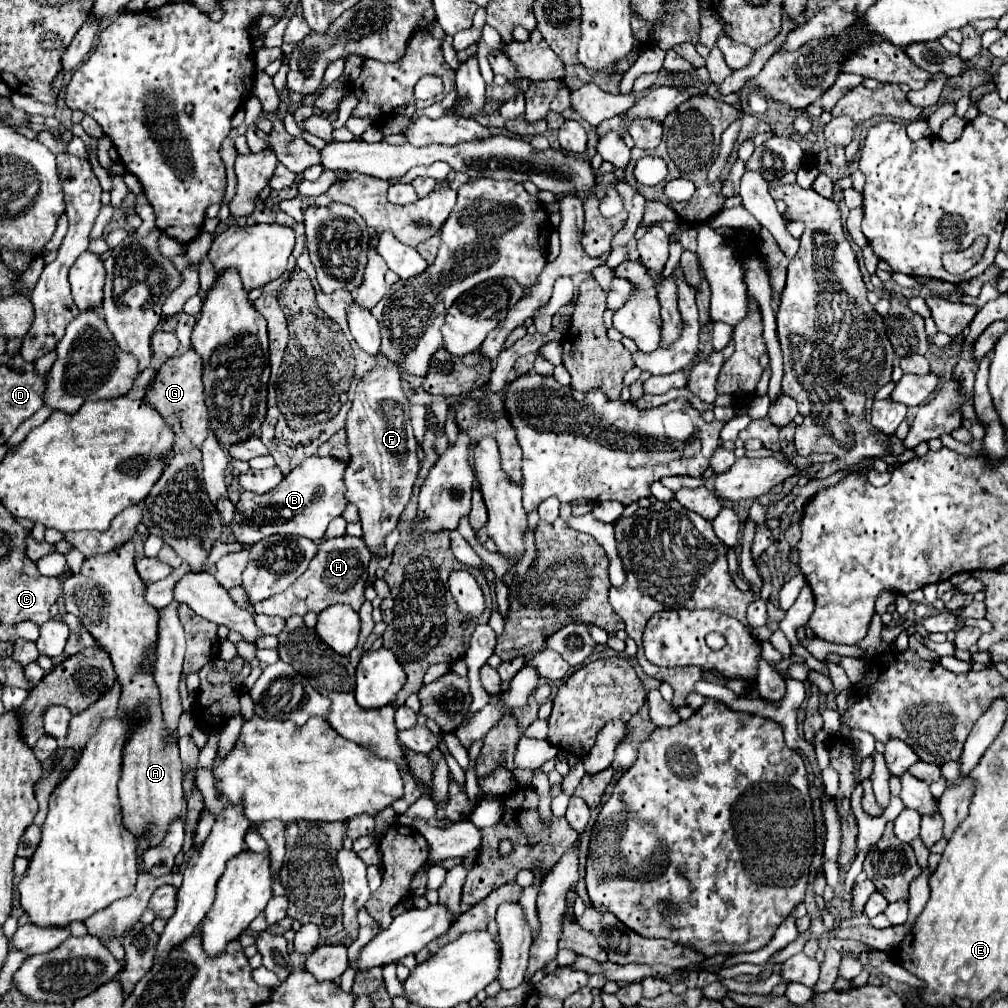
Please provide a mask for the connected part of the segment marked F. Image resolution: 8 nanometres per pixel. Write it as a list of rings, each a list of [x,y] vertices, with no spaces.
[[[378,352],[376,358],[380,358],[376,366],[360,378],[346,418],[348,448],[352,458],[344,472],[348,502],[360,510],[364,542],[370,552],[378,552],[386,534],[396,528],[400,514],[412,498],[414,480],[420,470],[420,460],[416,456],[418,442],[410,426],[410,402],[402,390],[400,368],[382,352]]]

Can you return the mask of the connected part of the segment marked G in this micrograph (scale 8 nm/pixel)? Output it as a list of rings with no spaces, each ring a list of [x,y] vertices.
[[[186,350],[180,356],[172,356],[166,364],[162,364],[152,380],[152,390],[144,398],[148,404],[152,404],[164,418],[166,416],[178,416],[182,420],[182,430],[186,436],[196,444],[202,446],[208,434],[208,408],[204,402],[204,388],[202,388],[202,360],[194,350]]]

